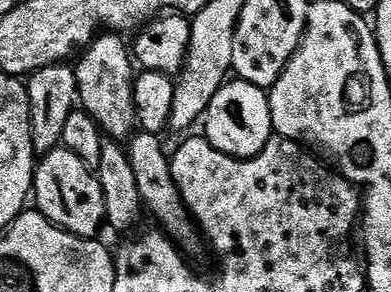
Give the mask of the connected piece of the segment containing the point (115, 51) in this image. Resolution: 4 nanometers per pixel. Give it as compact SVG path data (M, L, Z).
M112 32L95 37L79 55L75 63L74 77L77 82L79 107L93 118L95 124L105 134L114 138L124 137L135 129L137 116L134 108L134 82L136 70L122 39Z

